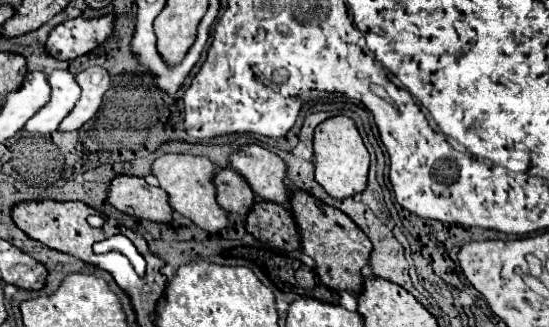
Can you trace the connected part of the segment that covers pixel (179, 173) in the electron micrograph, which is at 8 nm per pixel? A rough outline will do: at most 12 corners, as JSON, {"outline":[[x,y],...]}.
{"outline":[[165,154],[153,176],[175,212],[207,232],[229,226],[217,166]]}

